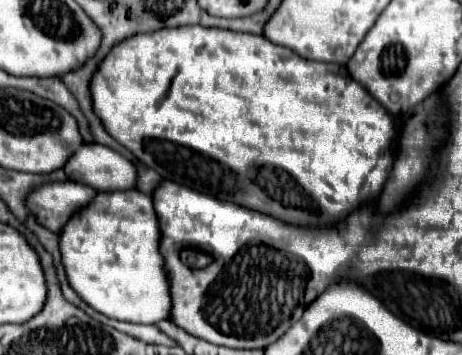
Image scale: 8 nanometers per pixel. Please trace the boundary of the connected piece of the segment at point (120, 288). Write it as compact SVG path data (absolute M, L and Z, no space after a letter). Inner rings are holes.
M137 189L115 193L99 191L87 209L71 217L71 221L61 231L61 253L67 279L71 287L81 295L81 299L99 313L119 321L155 325L163 319L169 319L171 311L171 287L159 243L161 229L151 195L145 195Z

